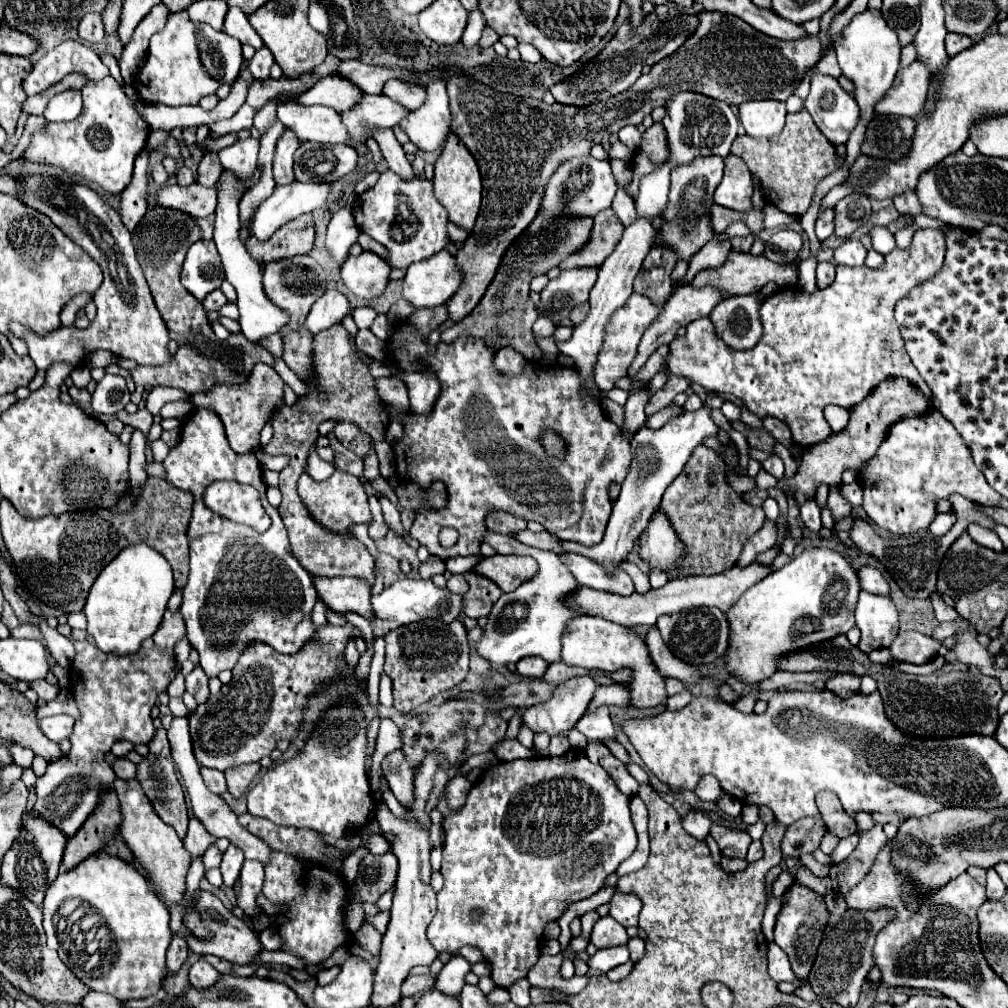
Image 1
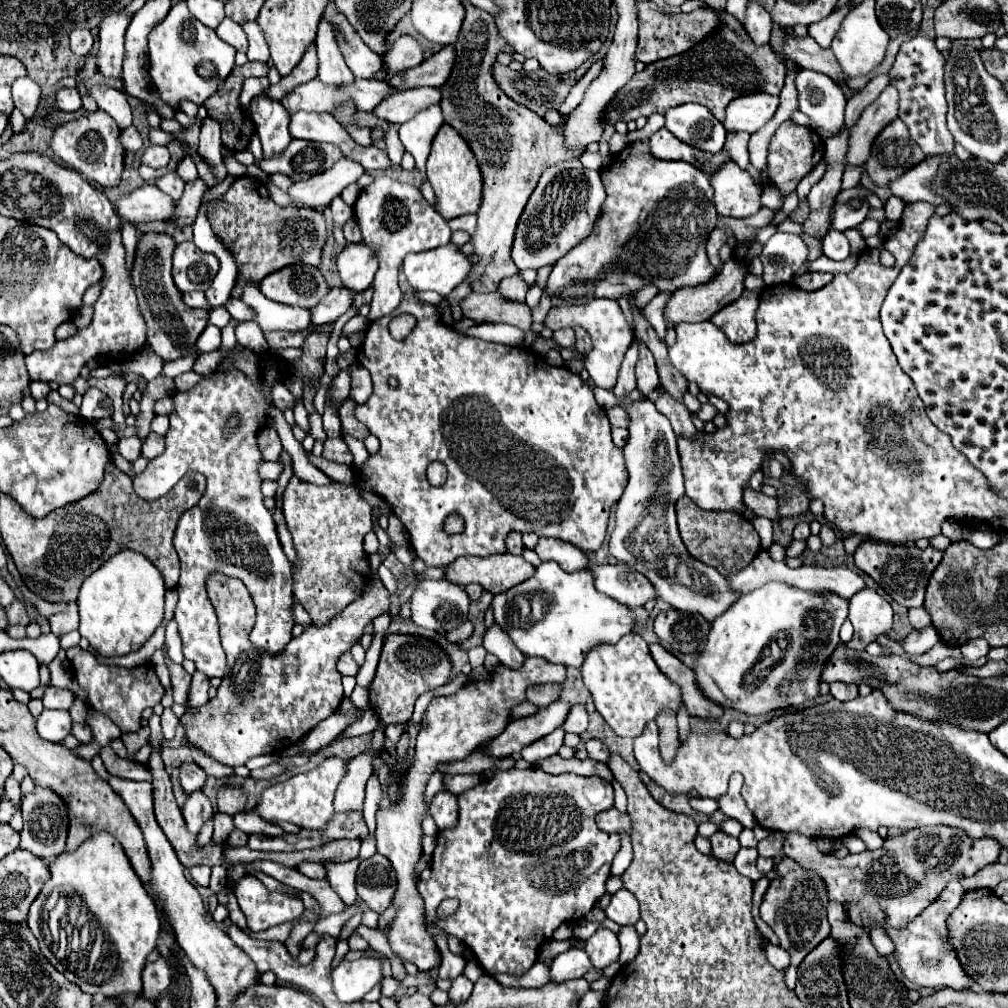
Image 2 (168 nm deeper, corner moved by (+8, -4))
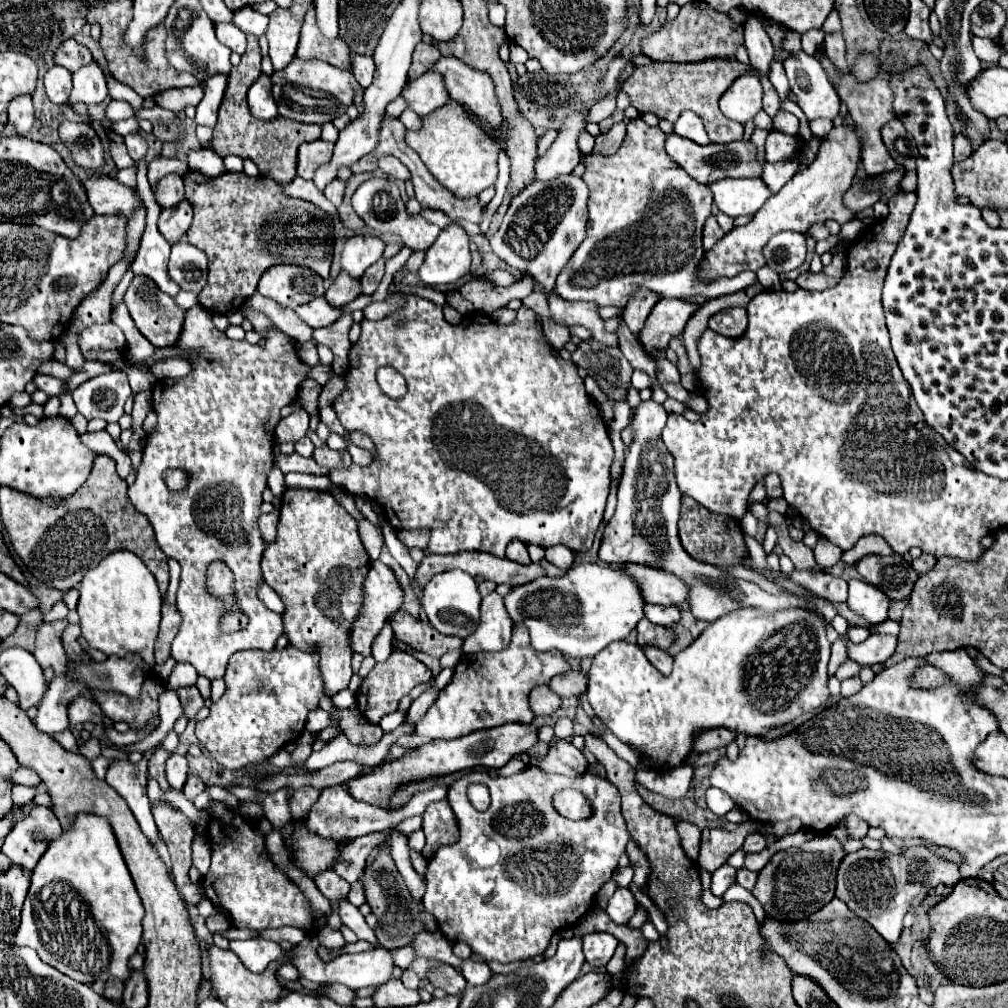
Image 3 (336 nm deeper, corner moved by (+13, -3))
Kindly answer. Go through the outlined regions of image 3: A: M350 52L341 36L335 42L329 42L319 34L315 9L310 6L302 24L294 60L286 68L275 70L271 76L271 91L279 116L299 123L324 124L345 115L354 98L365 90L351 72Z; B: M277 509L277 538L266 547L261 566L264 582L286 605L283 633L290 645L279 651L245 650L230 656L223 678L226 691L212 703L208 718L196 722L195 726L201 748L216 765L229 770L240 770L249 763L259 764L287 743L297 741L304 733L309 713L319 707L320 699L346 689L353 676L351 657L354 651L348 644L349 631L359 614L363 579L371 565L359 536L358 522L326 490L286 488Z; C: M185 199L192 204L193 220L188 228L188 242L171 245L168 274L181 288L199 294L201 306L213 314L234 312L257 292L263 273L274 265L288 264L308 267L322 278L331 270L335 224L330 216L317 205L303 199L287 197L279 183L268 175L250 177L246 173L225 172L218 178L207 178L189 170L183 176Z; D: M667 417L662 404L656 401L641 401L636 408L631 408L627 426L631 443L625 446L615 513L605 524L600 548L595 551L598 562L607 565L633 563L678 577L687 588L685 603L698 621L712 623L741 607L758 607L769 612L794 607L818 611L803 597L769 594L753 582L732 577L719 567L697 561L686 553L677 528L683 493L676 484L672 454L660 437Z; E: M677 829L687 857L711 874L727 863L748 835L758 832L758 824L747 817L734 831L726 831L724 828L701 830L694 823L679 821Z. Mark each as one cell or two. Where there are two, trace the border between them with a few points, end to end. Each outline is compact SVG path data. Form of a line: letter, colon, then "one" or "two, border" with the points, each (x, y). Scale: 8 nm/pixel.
A: two, border (295, 58), (299, 58), (302, 61), (309, 58), (318, 58), (350, 71)
B: two, border (290, 645), (314, 651), (318, 654), (320, 676), (329, 695)
C: two, border (188, 242), (197, 246), (208, 260), (205, 285), (199, 293)
D: one
E: two, border (701, 830), (699, 851), (696, 857), (697, 861)

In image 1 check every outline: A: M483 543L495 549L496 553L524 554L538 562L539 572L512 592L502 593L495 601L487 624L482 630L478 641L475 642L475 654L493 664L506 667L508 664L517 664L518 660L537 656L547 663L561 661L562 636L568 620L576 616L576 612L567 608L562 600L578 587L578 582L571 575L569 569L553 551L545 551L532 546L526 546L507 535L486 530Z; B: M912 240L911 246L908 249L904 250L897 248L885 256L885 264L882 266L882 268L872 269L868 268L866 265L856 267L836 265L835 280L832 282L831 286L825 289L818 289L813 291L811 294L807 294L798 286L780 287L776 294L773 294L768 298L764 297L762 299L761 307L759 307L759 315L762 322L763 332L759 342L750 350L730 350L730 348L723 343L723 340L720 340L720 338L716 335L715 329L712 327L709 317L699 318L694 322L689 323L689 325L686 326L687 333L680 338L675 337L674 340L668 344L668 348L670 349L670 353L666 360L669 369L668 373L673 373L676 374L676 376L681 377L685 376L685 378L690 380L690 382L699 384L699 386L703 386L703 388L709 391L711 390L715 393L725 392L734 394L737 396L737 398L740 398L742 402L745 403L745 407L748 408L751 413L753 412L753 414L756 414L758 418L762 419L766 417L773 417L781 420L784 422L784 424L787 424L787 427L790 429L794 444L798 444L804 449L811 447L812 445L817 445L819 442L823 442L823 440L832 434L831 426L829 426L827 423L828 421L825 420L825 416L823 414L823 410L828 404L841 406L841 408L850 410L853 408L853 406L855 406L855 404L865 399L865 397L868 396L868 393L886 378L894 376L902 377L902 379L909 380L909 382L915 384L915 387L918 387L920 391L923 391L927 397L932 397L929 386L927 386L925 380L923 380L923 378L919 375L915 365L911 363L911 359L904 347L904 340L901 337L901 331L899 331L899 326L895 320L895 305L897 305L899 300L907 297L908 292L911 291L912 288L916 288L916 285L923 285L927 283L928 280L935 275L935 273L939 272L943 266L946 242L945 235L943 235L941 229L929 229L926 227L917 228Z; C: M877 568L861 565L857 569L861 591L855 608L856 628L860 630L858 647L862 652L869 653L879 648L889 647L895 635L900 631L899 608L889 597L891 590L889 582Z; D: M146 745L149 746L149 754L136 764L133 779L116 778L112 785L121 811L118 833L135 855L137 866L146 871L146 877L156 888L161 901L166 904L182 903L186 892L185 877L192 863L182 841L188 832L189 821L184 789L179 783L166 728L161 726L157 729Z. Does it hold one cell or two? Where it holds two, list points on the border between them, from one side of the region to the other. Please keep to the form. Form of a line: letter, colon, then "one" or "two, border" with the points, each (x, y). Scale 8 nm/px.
A: one
B: one
C: two, border (861, 591), (864, 590), (888, 597)
D: two, border (135, 777), (152, 809), (181, 839)

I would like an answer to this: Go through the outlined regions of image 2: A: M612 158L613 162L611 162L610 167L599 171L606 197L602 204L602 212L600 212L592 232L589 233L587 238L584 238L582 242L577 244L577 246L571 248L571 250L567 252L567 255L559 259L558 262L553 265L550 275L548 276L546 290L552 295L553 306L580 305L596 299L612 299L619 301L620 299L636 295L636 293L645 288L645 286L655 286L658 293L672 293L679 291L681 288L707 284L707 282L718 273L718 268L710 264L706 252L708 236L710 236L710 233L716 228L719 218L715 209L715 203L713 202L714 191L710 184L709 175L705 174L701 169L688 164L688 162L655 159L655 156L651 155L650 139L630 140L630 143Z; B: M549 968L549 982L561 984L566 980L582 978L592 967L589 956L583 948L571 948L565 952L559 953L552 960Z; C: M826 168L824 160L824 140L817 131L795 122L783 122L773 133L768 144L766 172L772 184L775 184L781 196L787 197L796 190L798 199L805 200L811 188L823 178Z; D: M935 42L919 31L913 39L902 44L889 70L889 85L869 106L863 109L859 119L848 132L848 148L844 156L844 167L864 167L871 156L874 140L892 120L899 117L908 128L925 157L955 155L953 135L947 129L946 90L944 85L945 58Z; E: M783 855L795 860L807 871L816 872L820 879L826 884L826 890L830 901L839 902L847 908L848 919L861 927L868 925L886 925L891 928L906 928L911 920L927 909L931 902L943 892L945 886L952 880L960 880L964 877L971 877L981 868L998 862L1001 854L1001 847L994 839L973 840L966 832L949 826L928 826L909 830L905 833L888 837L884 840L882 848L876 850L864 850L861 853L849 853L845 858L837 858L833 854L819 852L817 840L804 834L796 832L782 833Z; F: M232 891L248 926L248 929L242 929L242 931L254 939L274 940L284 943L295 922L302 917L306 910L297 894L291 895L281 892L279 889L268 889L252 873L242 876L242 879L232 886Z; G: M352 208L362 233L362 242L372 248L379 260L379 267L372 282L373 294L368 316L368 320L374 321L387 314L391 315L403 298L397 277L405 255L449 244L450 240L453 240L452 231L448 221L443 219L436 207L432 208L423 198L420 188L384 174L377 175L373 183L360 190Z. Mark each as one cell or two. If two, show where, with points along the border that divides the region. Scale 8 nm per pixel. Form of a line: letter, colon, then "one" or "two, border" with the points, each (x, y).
A: one
B: one
C: two, border (823, 160), (821, 159), (798, 182), (795, 187), (796, 189)
D: two, border (889, 85), (898, 94), (898, 116)
E: one
F: two, border (295, 921), (290, 919), (259, 931), (248, 929)
G: one

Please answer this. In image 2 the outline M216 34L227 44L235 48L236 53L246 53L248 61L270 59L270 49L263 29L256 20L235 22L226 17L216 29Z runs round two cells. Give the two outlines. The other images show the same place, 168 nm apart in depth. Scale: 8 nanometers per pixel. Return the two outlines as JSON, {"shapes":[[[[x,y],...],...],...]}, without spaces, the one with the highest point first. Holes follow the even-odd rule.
{"shapes":[[[[226,17],[216,29],[216,34],[227,44],[235,48],[236,53],[247,53],[248,39],[245,32],[241,28],[240,23]]],[[[256,20],[243,21],[240,22],[240,25],[248,39],[248,50],[246,53],[248,61],[260,60],[267,63],[270,59],[270,49],[263,29],[260,29]]]]}

